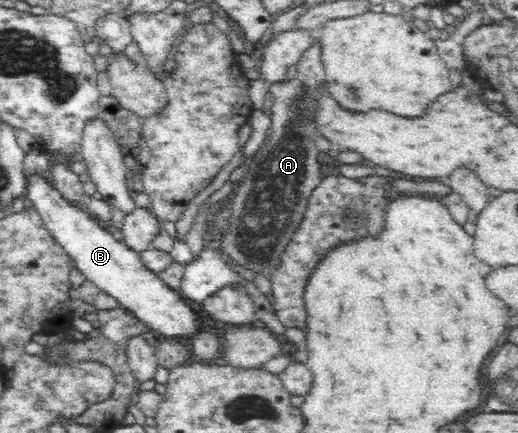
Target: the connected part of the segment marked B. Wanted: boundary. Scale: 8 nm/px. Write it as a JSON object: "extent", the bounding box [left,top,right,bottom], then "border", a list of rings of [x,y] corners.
{"extent":[25,174,202,340],"border":[[[44,174],[26,178],[26,182],[28,190],[25,195],[32,201],[33,210],[42,216],[44,227],[69,255],[72,266],[85,276],[85,280],[93,282],[100,290],[116,298],[125,311],[160,335],[179,340],[189,339],[196,330],[202,328],[197,314],[181,295],[160,280],[157,273],[146,269],[140,254],[127,248],[113,230],[102,228],[77,203],[66,201],[50,185]]]}

